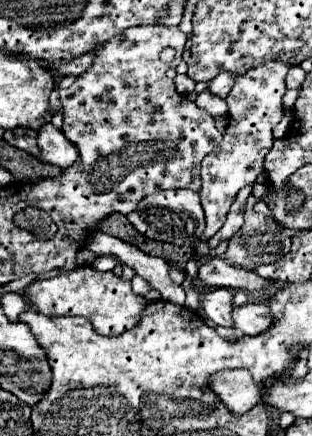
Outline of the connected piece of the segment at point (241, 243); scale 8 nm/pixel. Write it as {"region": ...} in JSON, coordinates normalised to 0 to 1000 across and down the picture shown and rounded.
{"region":[[[798,450],[785,514],[753,546],[734,550],[734,569],[715,583],[734,606],[785,619],[817,619],[837,606],[875,606],[933,569],[933,546],[920,532],[849,532],[849,500],[811,482],[811,468],[817,454]]]}

